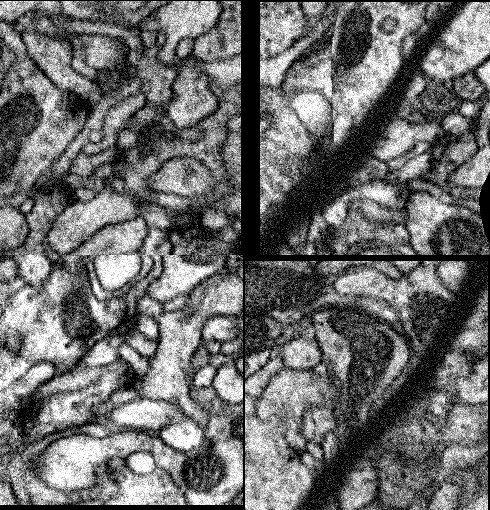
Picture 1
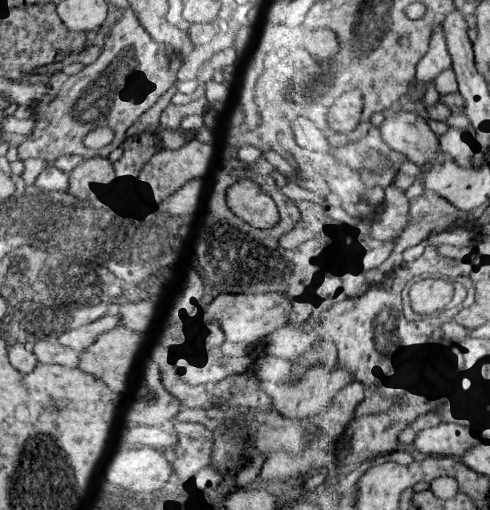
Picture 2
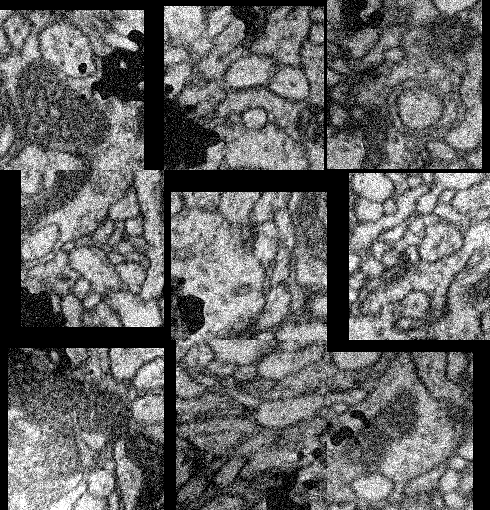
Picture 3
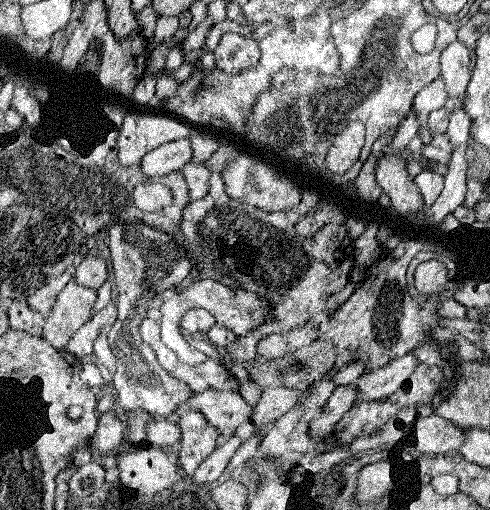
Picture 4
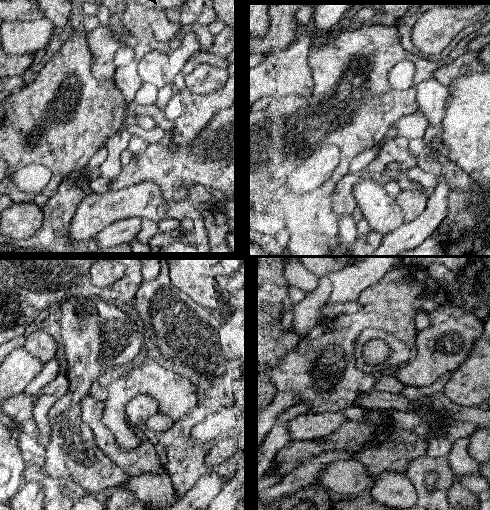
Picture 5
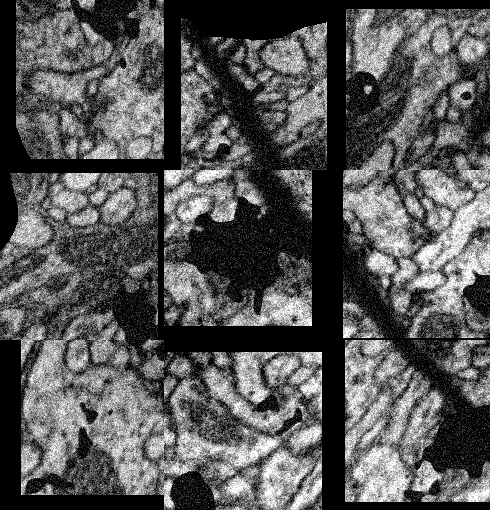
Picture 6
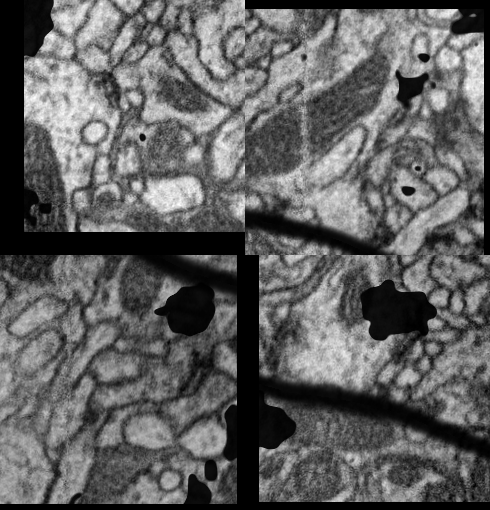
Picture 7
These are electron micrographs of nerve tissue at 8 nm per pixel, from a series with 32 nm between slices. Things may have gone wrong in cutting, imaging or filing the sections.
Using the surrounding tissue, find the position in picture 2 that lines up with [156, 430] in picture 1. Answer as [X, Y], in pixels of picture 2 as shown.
[461, 455]

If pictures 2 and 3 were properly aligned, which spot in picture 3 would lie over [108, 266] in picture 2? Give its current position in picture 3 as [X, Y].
[84, 437]

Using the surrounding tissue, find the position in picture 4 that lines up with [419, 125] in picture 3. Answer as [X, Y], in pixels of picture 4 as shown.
[431, 291]

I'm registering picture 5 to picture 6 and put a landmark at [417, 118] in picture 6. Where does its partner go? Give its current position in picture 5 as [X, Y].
[367, 133]

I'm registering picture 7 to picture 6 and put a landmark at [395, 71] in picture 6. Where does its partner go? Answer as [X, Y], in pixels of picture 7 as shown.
[373, 62]

